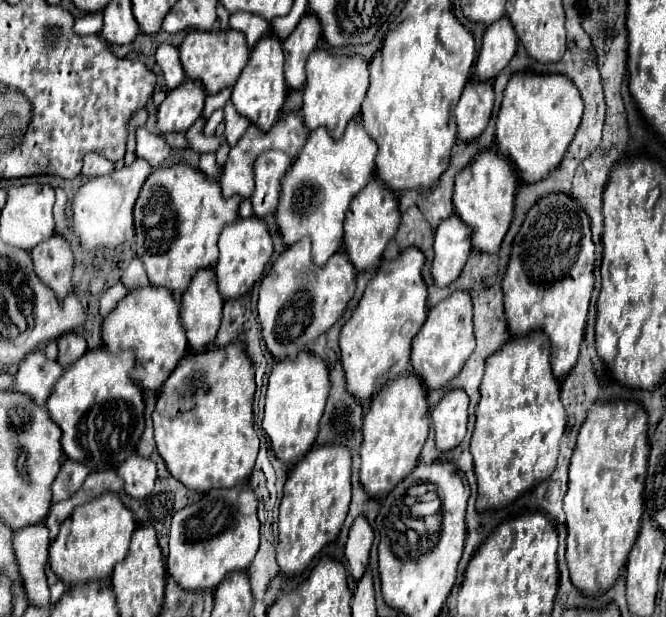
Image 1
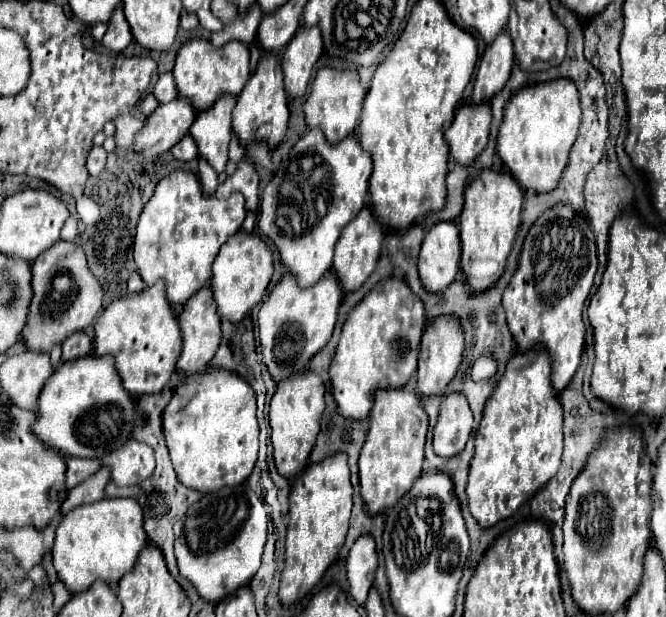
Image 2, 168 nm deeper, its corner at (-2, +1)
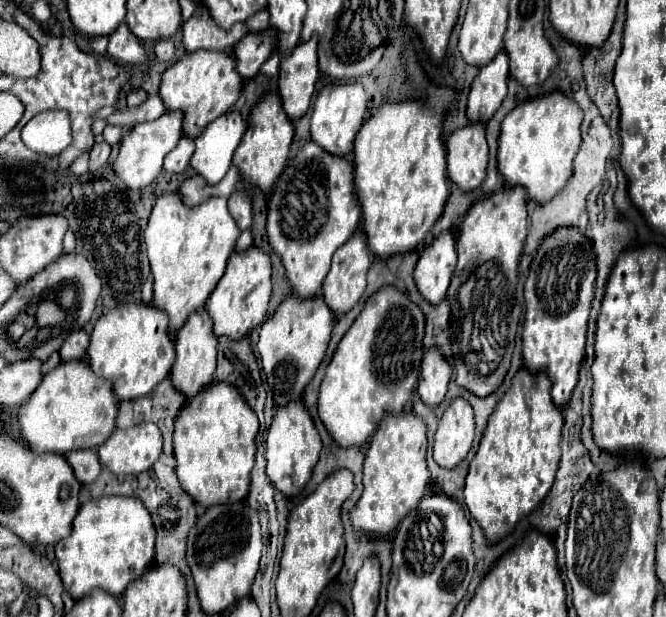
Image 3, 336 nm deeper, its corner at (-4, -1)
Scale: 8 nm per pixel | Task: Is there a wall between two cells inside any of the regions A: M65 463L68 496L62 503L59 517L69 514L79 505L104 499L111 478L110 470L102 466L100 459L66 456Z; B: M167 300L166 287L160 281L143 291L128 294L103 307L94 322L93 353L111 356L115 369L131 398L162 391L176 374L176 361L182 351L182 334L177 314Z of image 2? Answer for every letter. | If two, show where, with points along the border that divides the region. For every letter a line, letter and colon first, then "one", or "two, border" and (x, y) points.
A: two, border (101, 465), (93, 474), (68, 490)
B: one

